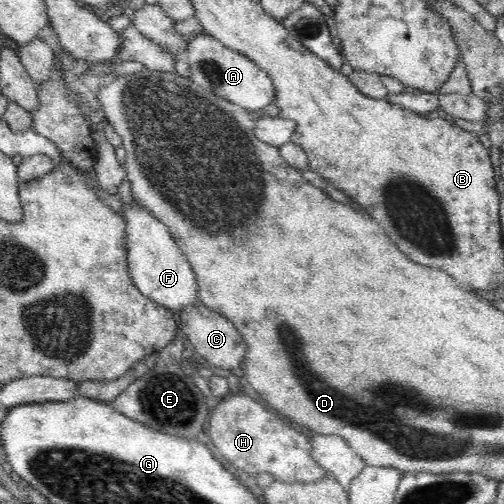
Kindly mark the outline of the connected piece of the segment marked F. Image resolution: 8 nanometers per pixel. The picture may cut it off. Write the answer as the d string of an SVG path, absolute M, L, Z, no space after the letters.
M133 200L129 207L124 207L124 232L127 234L128 272L132 275L133 284L146 298L172 312L182 312L182 308L199 302L196 275L163 222Z

